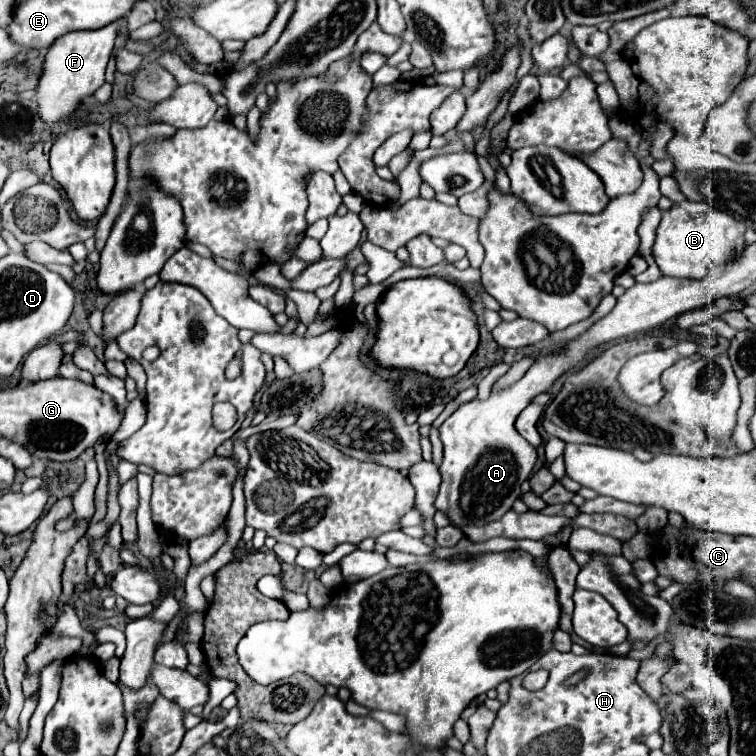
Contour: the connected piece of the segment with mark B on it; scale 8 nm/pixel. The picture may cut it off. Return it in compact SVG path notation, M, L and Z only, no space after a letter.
M683 200L663 212L663 218L655 230L653 258L665 276L677 278L705 278L713 264L725 264L741 254L745 248L745 224L733 220L733 216L711 208L709 204Z

